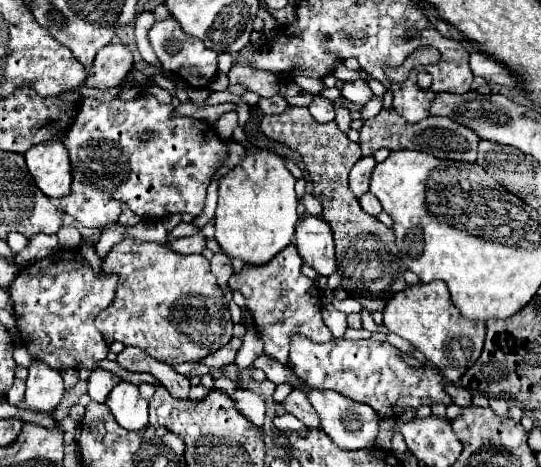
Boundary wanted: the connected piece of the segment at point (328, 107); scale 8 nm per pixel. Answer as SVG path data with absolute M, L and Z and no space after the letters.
M313 98L313 102L307 106L309 112L313 114L313 118L317 122L331 122L335 118L335 110L333 110L333 104L325 98Z

